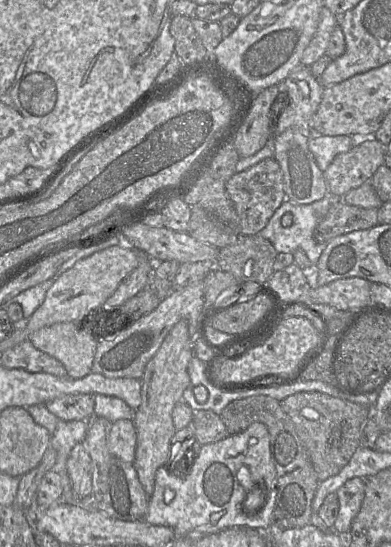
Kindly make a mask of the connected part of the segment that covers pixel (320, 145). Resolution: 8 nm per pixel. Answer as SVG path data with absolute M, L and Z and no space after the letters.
M310 129L308 133L308 148L317 166L324 172L337 155L352 148L352 138L349 135L321 135Z

